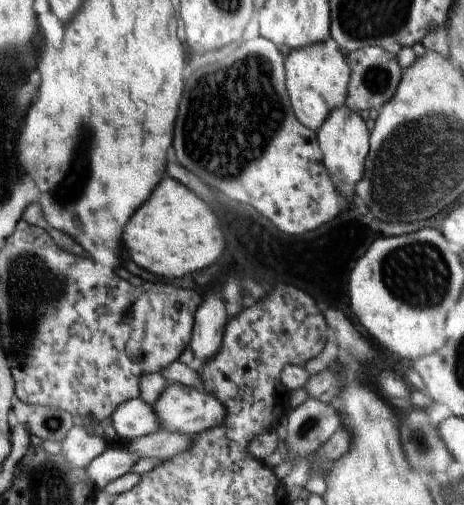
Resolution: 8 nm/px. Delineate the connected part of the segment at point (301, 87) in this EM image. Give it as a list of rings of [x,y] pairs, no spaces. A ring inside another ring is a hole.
[[[328,37],[321,43],[286,51],[284,66],[285,83],[293,113],[304,126],[316,132],[336,107],[345,104],[347,84],[351,75],[345,53],[332,37]]]

